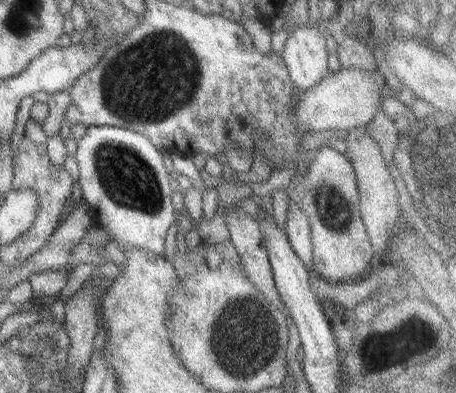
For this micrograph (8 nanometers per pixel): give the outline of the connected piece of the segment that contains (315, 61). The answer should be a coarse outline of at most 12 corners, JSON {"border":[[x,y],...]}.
{"border":[[316,23],[295,26],[281,62],[303,92],[328,74]]}

